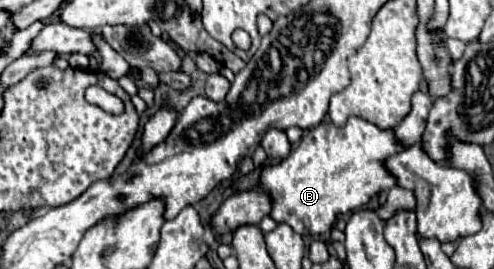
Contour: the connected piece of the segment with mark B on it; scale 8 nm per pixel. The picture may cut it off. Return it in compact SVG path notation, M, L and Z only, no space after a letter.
M351 116L345 128L337 128L331 122L319 124L303 134L299 146L291 150L291 154L285 160L263 168L259 176L259 190L271 198L269 216L275 222L287 222L299 234L325 234L333 228L337 216L349 214L365 206L375 194L395 186L395 178L387 172L385 160L401 150L403 146L395 142L393 130L379 130L371 122L357 116Z

